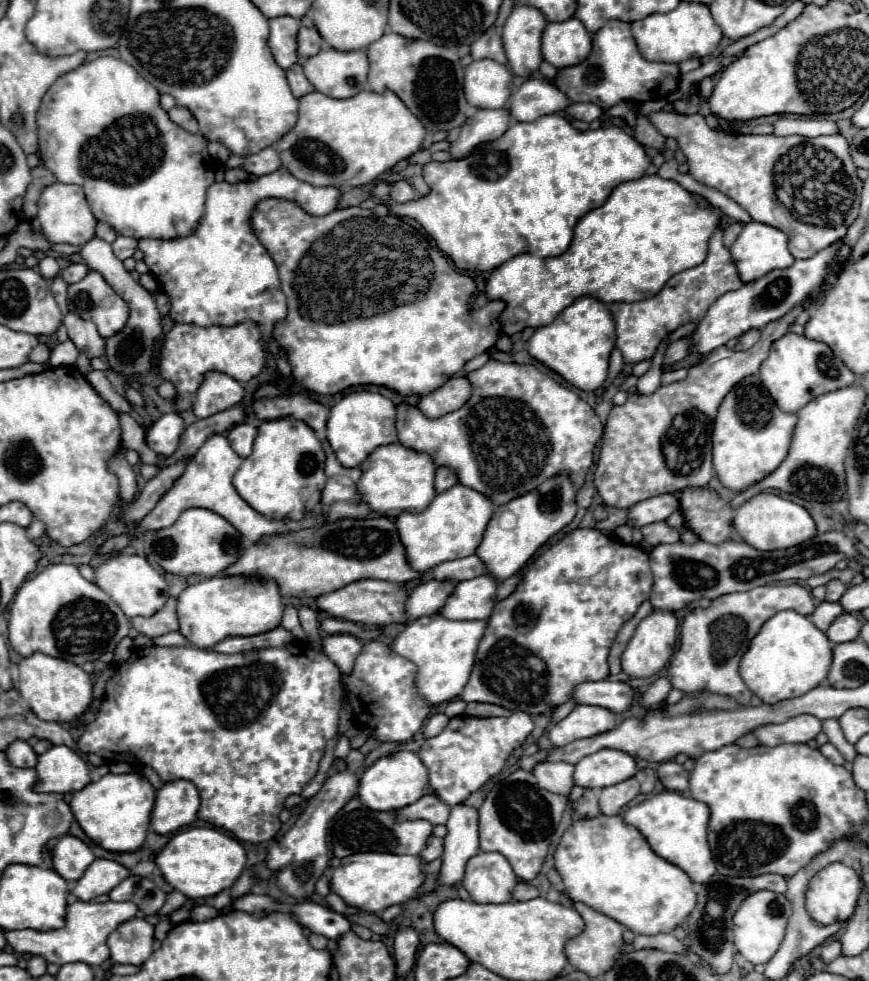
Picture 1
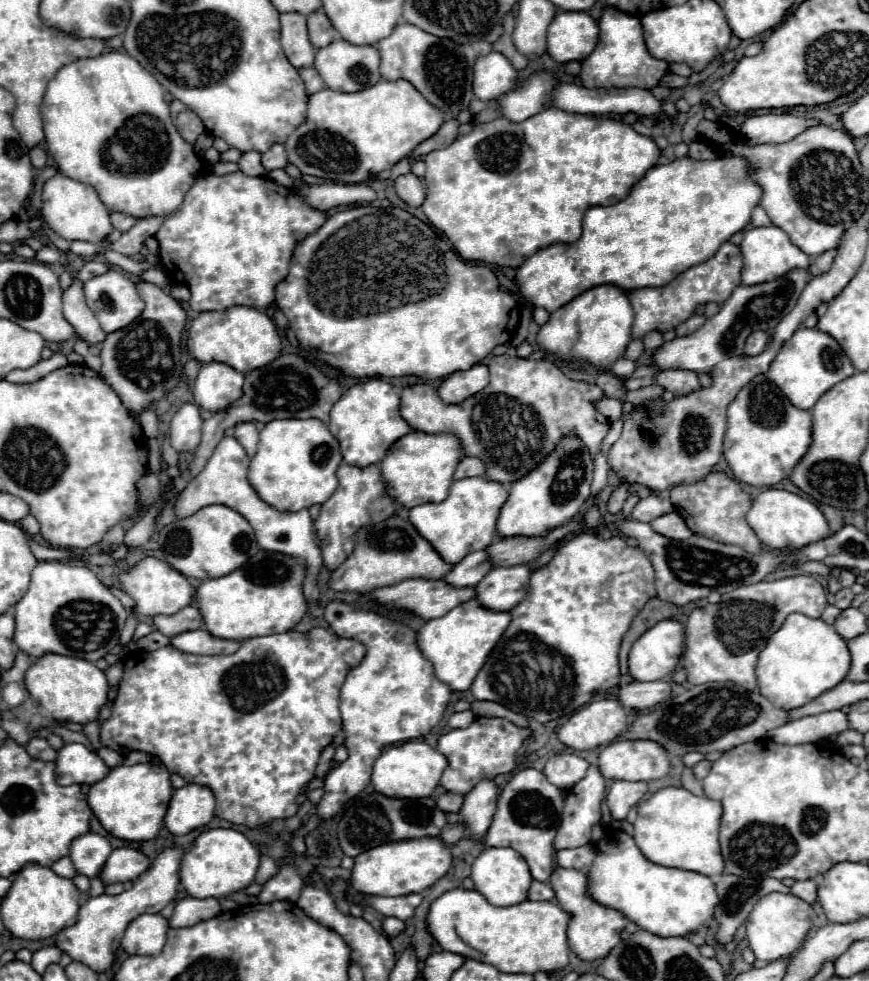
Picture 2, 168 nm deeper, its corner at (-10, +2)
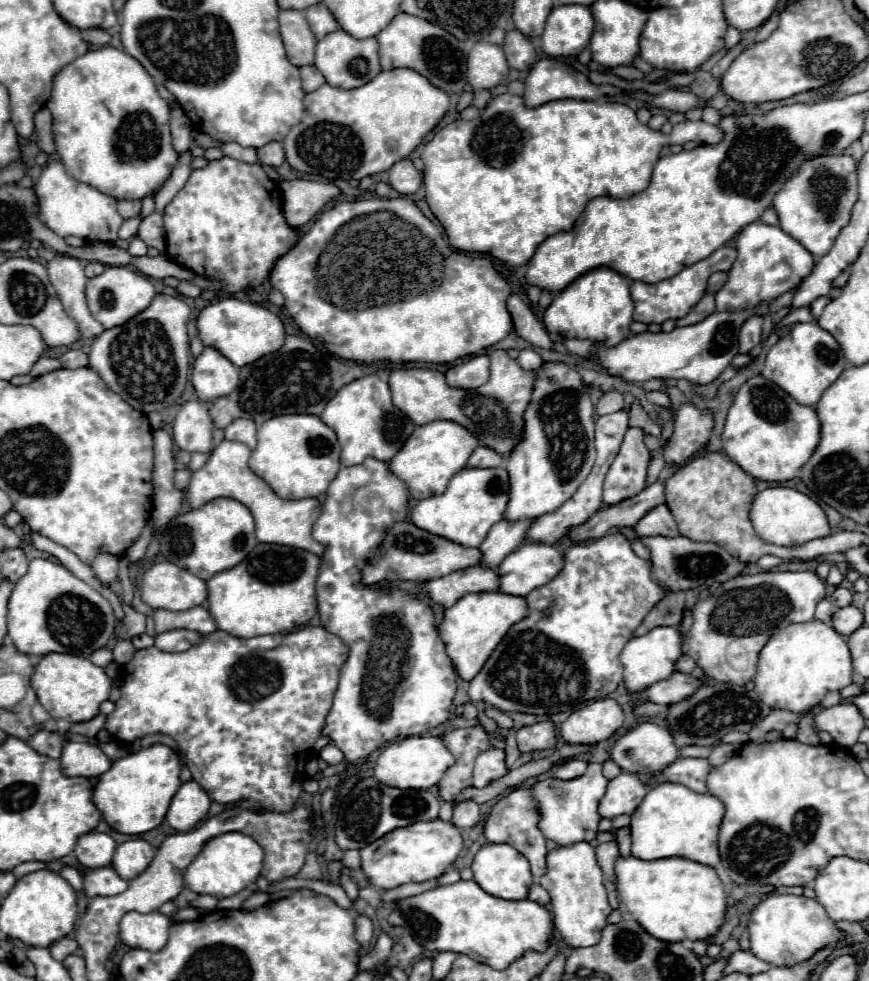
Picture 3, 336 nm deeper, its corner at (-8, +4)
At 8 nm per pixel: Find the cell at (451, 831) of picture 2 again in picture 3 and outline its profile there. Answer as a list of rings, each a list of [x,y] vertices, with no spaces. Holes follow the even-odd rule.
[[[462,802],[454,806],[454,816],[452,816],[452,824],[460,830],[464,828],[472,828],[476,826],[480,820],[480,808],[474,802]]]

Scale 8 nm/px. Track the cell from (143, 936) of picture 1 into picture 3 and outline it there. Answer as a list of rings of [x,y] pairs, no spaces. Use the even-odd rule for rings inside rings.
[[[158,910],[148,914],[128,912],[120,922],[120,940],[128,948],[142,948],[156,952],[166,946],[168,928],[170,928],[170,918],[160,914]]]

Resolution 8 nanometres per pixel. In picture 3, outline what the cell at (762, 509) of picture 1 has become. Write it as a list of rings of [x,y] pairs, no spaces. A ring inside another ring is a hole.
[[[772,486],[758,492],[750,508],[750,520],[756,534],[764,542],[776,546],[802,546],[810,540],[824,538],[830,534],[830,526],[824,510],[806,494],[784,486]]]

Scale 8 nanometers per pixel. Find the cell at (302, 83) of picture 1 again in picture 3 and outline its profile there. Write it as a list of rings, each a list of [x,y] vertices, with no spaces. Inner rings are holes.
[[[302,66],[302,68],[300,68],[300,76],[302,76],[302,88],[304,88],[306,92],[318,90],[322,84],[326,84],[324,76],[316,70],[316,66]]]

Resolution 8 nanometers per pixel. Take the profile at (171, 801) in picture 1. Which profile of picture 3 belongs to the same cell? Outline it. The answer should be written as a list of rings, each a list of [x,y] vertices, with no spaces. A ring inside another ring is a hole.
[[[190,780],[180,786],[180,790],[174,794],[166,820],[176,832],[188,832],[196,828],[210,810],[210,798],[206,790]]]

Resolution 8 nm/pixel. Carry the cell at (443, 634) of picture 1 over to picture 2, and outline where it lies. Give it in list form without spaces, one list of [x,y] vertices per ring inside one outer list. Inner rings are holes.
[[[474,598],[452,608],[446,616],[428,620],[418,630],[418,646],[422,654],[434,664],[438,680],[448,684],[452,690],[464,692],[472,686],[478,670],[484,666],[490,650],[496,646],[496,642],[508,628],[510,620],[510,612],[494,612],[490,608],[480,606]]]

